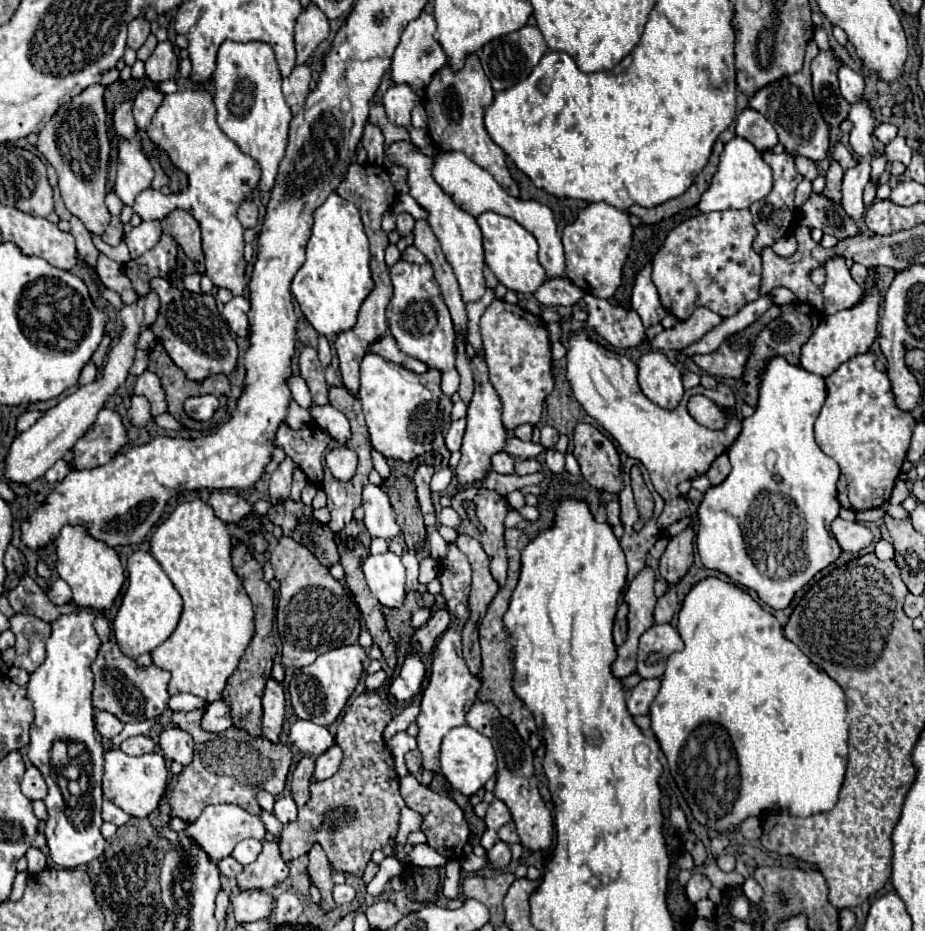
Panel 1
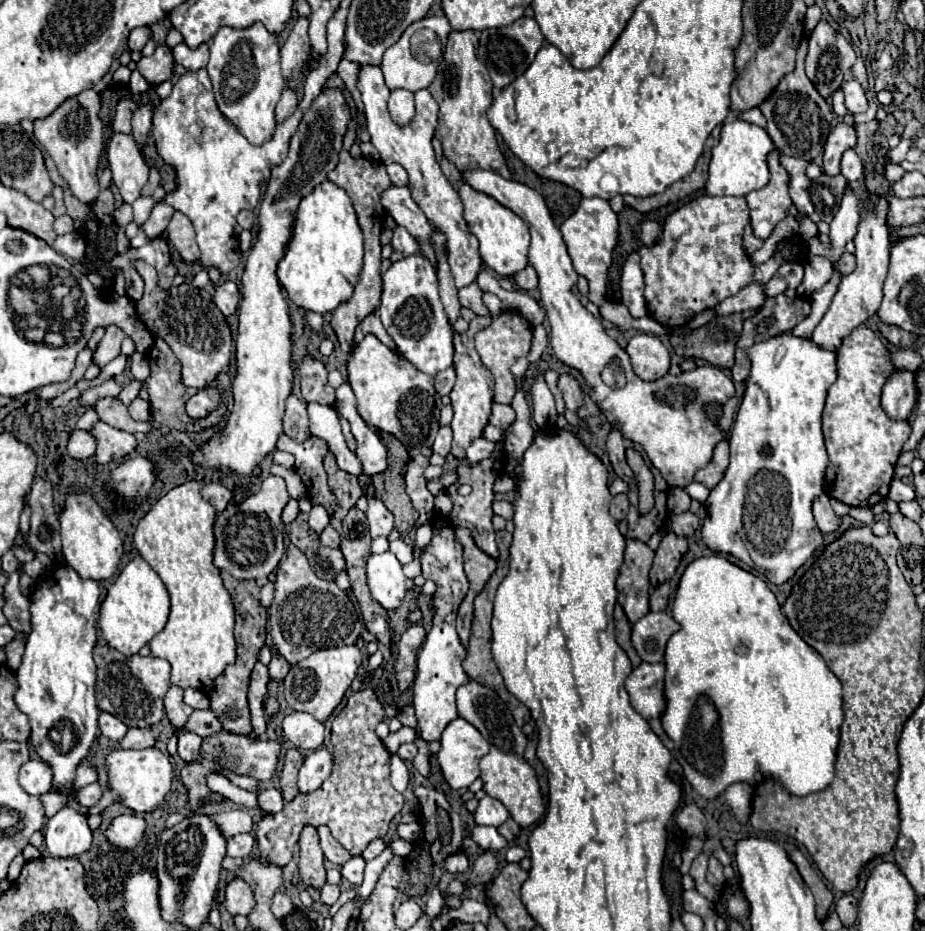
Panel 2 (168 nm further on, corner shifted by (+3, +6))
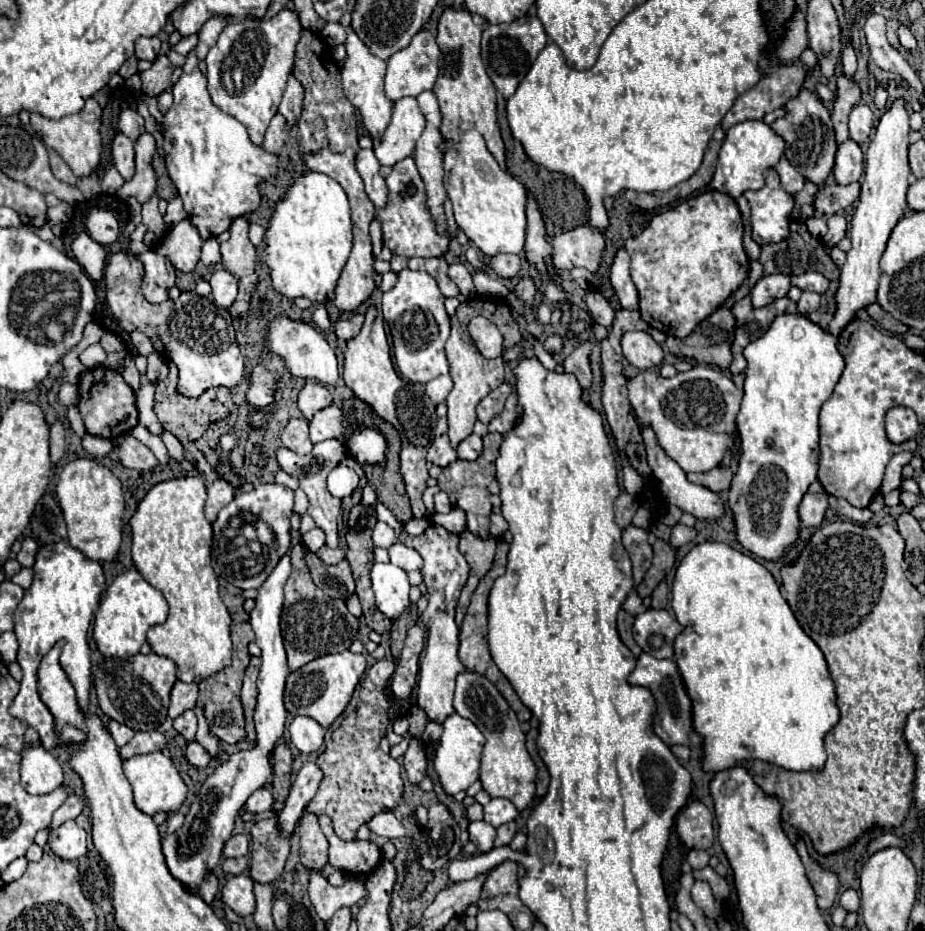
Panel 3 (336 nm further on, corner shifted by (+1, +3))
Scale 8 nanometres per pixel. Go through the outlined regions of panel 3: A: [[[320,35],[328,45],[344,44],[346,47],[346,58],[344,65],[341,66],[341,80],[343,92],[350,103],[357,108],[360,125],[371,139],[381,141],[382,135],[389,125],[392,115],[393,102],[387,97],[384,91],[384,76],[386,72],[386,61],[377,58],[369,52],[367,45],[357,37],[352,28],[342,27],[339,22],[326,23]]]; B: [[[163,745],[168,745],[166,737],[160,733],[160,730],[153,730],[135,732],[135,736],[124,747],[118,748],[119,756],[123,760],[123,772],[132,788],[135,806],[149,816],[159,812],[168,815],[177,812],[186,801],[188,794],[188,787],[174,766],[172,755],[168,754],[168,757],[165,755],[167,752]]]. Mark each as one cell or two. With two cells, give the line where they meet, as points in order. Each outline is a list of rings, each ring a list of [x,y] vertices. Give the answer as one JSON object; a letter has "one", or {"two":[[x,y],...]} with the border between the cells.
{"A":"one","B":{"two":[[164,751],[133,754],[123,760]]}}

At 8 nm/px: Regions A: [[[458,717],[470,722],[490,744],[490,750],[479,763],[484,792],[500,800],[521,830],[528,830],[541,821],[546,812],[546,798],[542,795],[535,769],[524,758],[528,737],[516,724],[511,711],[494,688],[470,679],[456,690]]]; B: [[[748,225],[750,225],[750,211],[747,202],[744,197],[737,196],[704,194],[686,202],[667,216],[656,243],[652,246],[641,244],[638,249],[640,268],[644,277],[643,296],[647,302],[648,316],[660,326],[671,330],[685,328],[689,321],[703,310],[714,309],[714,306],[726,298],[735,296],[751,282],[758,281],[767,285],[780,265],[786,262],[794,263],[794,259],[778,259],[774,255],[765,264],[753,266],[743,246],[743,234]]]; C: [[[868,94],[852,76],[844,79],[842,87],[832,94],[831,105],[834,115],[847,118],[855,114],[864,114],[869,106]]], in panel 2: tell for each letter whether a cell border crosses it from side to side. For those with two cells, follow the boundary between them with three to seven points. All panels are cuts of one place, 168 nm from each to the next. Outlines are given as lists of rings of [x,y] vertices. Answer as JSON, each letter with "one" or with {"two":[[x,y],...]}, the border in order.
{"A":"one","B":"one","C":{"two":[[842,86],[843,102],[849,115]]}}

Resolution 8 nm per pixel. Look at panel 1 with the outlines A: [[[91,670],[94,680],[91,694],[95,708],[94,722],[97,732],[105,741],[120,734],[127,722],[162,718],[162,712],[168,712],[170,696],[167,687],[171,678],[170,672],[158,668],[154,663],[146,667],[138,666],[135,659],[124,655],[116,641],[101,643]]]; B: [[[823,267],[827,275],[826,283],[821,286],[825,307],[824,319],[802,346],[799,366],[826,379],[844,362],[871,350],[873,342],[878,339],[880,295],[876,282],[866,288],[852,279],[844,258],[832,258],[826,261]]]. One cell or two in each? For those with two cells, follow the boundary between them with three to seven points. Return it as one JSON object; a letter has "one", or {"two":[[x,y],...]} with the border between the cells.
{"A":{"two":[[95,710],[109,711],[124,724]]},"B":{"two":[[867,288],[863,298],[852,307],[824,316]]}}

